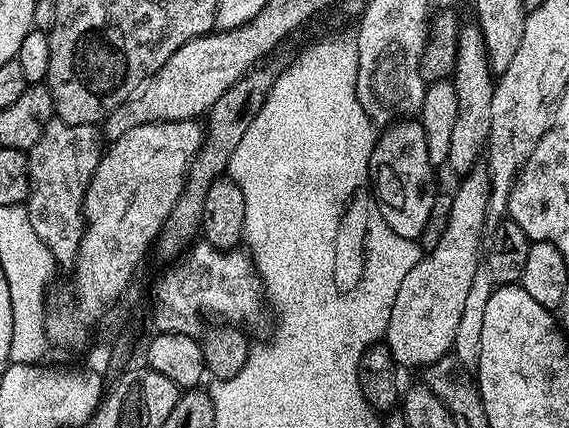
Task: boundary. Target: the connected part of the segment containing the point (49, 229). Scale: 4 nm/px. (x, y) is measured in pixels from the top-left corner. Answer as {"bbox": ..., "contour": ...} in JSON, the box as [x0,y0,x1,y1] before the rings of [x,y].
{"bbox":[24,120,104,263],"contour":[[[55,120],[44,128],[40,140],[28,152],[30,163],[28,172],[30,173],[30,191],[24,203],[26,210],[30,213],[32,228],[36,228],[36,236],[48,244],[48,252],[52,252],[55,263],[73,263],[78,257],[78,245],[82,239],[84,229],[84,219],[82,216],[82,201],[86,195],[86,189],[90,183],[90,177],[96,172],[98,162],[104,153],[104,142],[93,125],[77,126],[68,124],[61,120]]]}

